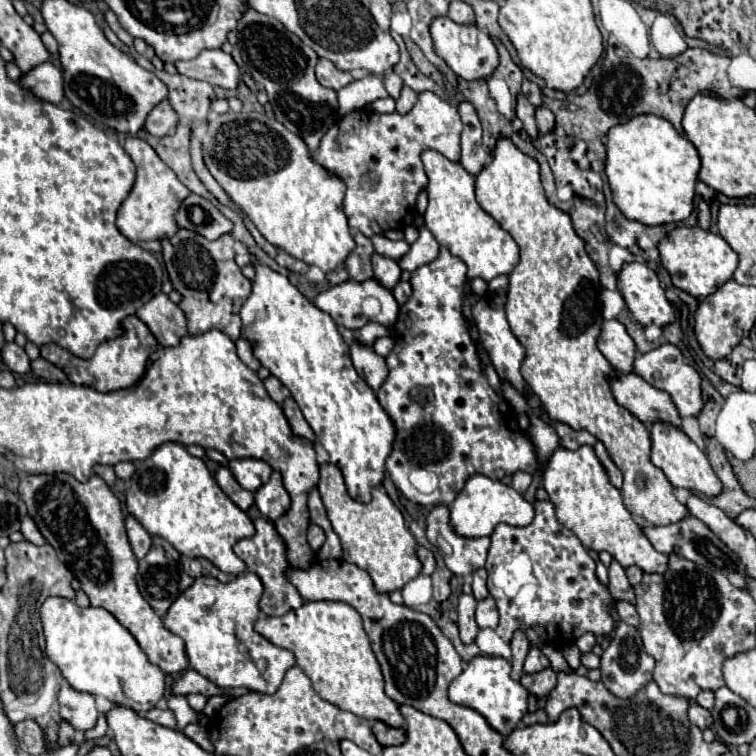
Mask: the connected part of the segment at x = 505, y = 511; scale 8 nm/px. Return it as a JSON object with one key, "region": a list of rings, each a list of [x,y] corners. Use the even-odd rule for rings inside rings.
{"region":[[[475,474],[465,482],[465,488],[457,494],[455,502],[449,508],[449,522],[459,536],[479,538],[489,536],[497,524],[505,522],[511,526],[527,526],[533,520],[533,506],[511,486],[501,484],[499,480],[485,478],[483,474]]]}

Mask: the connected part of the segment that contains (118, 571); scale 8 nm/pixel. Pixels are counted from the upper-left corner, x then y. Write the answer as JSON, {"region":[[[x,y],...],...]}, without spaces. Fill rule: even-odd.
{"region":[[[27,474],[19,482],[19,496],[27,504],[29,516],[37,524],[43,538],[55,548],[57,558],[81,582],[91,606],[111,612],[123,628],[131,632],[149,662],[157,664],[165,674],[179,674],[187,668],[185,644],[163,626],[163,620],[153,614],[153,608],[143,600],[135,574],[137,558],[125,534],[125,522],[119,500],[109,486],[91,476],[87,482],[75,480],[71,474]]]}

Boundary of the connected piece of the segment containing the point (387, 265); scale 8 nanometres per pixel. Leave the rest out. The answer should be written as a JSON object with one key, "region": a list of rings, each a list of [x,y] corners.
{"region":[[[373,254],[373,272],[375,272],[377,282],[387,290],[393,290],[401,278],[399,264],[395,260],[379,256],[379,254]]]}

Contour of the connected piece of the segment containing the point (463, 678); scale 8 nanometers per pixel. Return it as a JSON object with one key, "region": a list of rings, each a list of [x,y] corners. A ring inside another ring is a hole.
{"region":[[[475,656],[467,664],[467,668],[451,682],[449,700],[481,712],[497,732],[507,736],[527,714],[527,698],[529,698],[529,692],[517,680],[513,680],[509,674],[511,674],[511,664],[505,658]]]}

